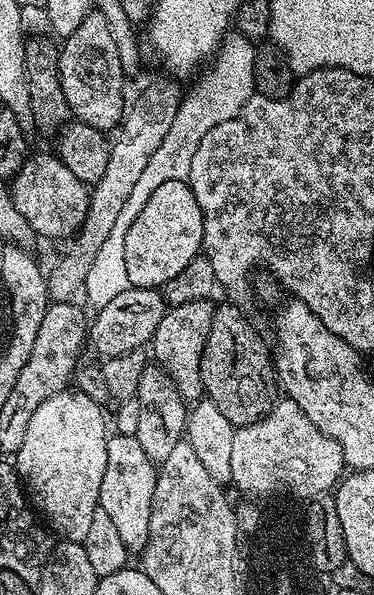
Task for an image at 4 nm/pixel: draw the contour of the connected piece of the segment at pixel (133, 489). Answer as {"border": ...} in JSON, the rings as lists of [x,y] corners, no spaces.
{"border":[[[114,432],[106,439],[107,463],[104,464],[104,480],[100,483],[99,507],[108,512],[112,525],[124,540],[124,548],[131,555],[141,555],[148,544],[148,520],[152,520],[152,496],[156,492],[158,471],[148,458],[140,441],[132,435]]]}

